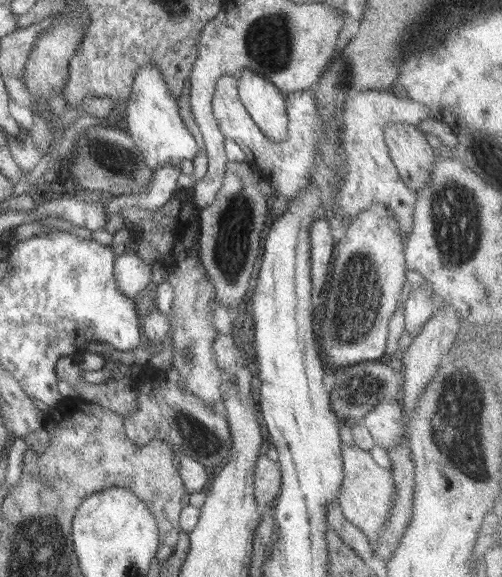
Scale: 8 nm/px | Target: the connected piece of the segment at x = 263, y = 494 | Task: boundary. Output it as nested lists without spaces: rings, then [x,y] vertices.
[[[260,455],[253,472],[253,486],[256,502],[264,507],[273,504],[281,488],[280,465],[277,460]]]

